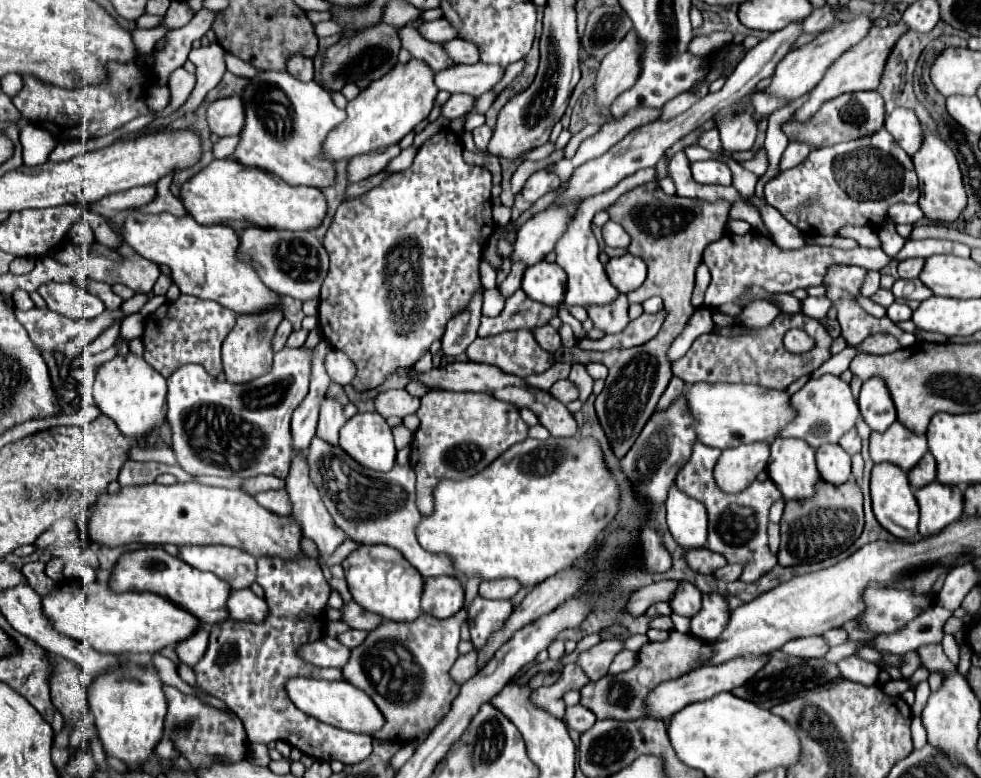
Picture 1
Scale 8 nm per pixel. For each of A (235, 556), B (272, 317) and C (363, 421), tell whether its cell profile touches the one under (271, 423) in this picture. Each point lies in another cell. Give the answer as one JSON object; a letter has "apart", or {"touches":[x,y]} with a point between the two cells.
{"A":"apart","B":{"touches":[255,378]},"C":"apart"}

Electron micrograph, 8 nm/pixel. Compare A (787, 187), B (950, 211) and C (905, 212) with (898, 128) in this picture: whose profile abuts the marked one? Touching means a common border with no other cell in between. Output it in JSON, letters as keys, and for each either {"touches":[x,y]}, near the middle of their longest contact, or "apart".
{"A":{"touches":[896,142]},"B":{"touches":[921,144]},"C":"apart"}

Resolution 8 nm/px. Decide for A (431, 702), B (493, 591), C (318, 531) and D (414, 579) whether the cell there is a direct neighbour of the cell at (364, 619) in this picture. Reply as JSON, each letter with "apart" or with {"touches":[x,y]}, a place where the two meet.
{"A":{"touches":[376,627]},"B":"apart","C":"apart","D":{"touches":[368,610]}}

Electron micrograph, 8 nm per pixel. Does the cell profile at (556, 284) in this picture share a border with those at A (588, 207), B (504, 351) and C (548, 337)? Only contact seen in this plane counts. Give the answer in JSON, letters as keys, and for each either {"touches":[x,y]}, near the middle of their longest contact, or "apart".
{"A":{"touches":[565,279]},"B":"apart","C":"apart"}

